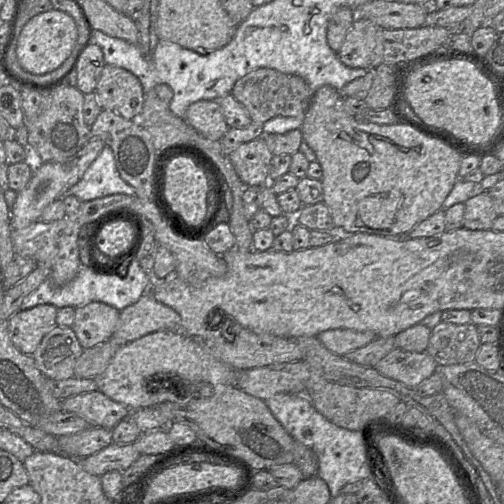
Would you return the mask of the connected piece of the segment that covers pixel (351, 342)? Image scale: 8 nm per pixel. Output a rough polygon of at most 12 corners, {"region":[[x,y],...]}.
{"region":[[332,329],[317,338],[345,356],[372,342],[371,331]]}

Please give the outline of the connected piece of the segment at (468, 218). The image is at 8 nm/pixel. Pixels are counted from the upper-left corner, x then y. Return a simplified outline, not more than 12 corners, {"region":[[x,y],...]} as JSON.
{"region":[[488,192],[465,203],[463,227],[492,229],[498,217]]}

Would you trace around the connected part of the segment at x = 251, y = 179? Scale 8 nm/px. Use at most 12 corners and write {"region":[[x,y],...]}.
{"region":[[263,136],[229,152],[246,186],[269,183],[273,156]]}

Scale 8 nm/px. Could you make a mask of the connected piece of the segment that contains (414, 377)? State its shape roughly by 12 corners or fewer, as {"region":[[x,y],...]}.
{"region":[[396,348],[374,368],[416,387],[437,366],[427,352]]}

